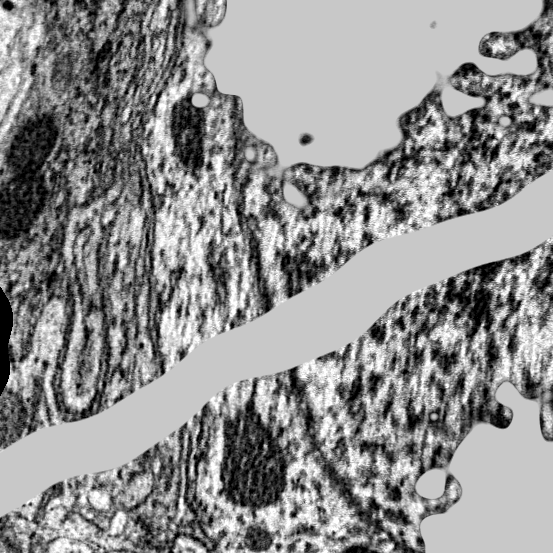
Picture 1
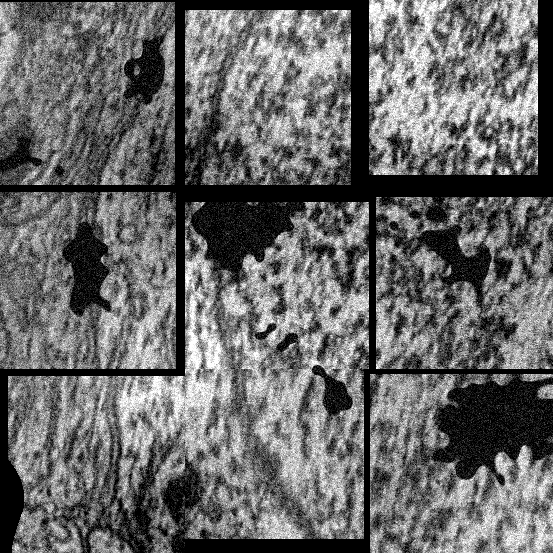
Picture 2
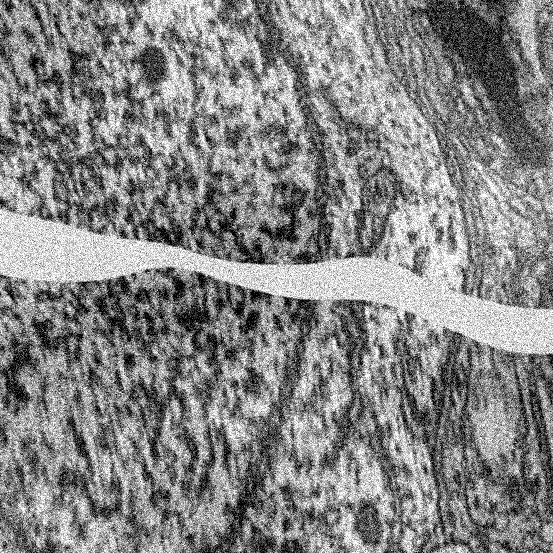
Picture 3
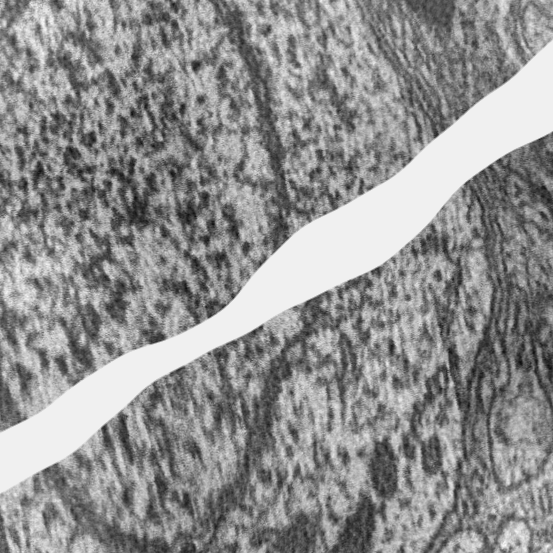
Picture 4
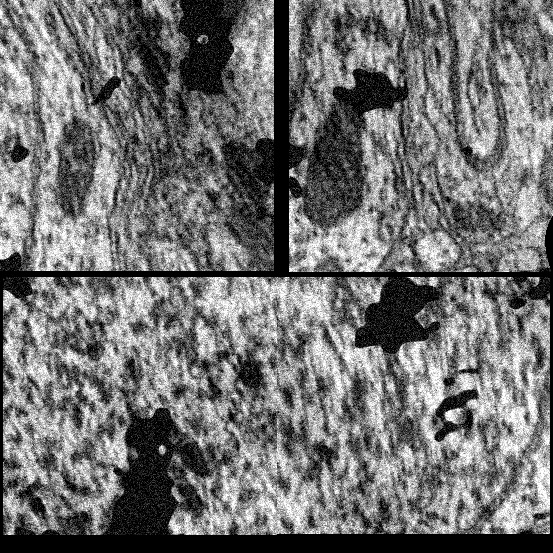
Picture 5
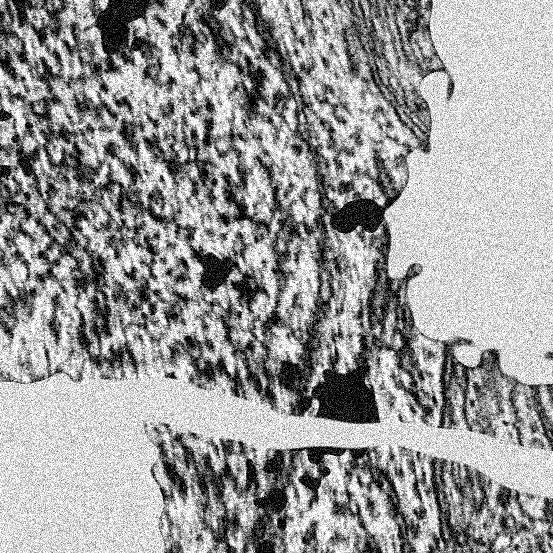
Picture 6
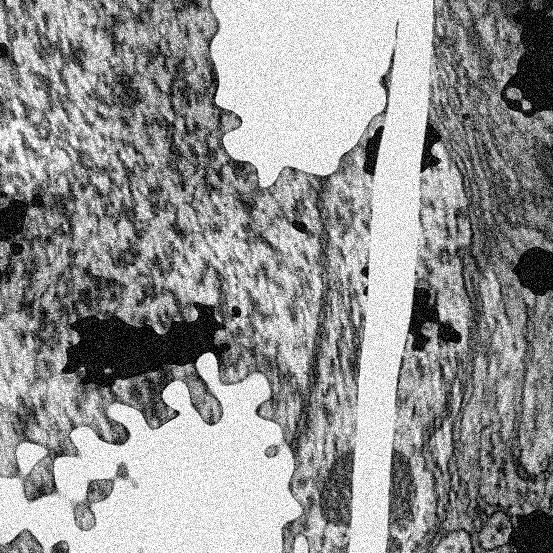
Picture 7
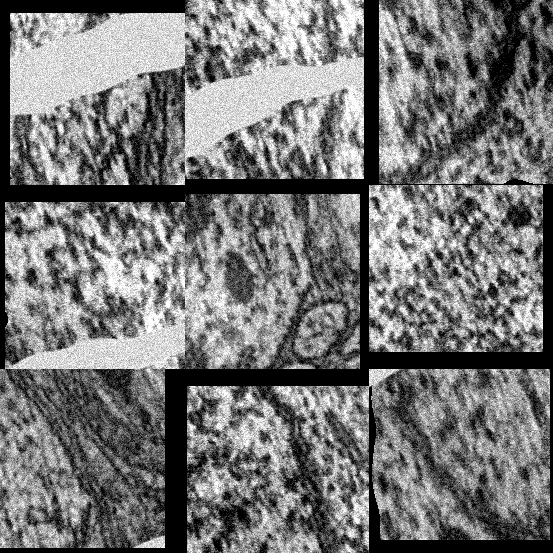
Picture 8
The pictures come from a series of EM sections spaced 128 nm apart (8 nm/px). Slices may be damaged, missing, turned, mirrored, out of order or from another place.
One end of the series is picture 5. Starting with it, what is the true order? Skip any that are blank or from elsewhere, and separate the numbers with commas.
5, 1, 7, 2, 6, 3, 8, 4

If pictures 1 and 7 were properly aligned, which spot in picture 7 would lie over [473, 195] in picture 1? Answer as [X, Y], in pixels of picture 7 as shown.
[108, 277]

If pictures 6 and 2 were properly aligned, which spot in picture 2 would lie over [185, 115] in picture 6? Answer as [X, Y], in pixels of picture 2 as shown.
[341, 118]

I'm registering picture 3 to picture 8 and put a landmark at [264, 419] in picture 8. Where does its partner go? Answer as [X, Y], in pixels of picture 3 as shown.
[257, 69]

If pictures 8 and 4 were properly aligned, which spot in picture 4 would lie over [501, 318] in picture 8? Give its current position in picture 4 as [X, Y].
[119, 171]

